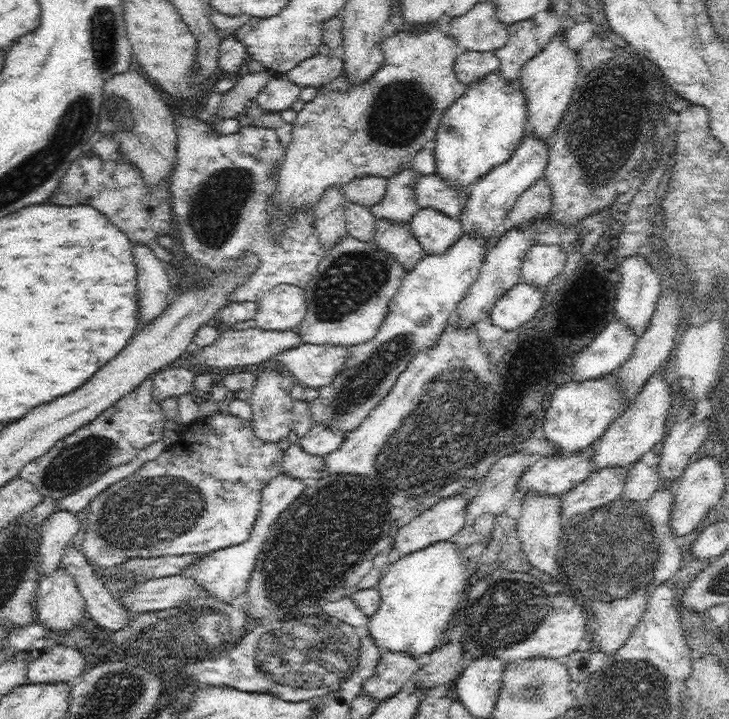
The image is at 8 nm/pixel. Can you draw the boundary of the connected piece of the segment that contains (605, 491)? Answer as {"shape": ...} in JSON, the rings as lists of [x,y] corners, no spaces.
{"shape":[[[606,466],[602,470],[594,470],[588,478],[562,497],[564,522],[597,508],[604,508],[622,498],[626,475],[627,469],[623,466]]]}

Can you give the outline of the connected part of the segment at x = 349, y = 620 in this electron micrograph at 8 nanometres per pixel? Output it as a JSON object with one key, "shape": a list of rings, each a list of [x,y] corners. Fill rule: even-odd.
{"shape":[[[350,596],[344,597],[334,601],[324,601],[320,607],[322,612],[326,612],[333,618],[342,620],[346,624],[354,627],[356,635],[360,638],[367,638],[369,632],[369,618],[354,604]]]}

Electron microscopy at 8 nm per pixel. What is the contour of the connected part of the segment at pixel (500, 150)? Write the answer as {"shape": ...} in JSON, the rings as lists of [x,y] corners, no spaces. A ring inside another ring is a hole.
{"shape":[[[500,72],[488,74],[466,86],[466,92],[454,104],[451,104],[448,110],[445,110],[435,136],[433,150],[435,173],[458,190],[462,190],[467,184],[476,182],[484,174],[488,174],[494,166],[506,162],[523,142],[527,134],[524,126],[529,116],[527,102],[520,88],[515,91],[512,89],[513,83],[508,83]]]}

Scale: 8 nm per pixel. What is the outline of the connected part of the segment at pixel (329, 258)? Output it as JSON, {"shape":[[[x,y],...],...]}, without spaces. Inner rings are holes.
{"shape":[[[346,234],[332,248],[326,249],[312,279],[305,286],[307,313],[300,323],[297,333],[306,344],[335,344],[336,346],[354,346],[376,336],[380,325],[386,318],[389,303],[398,294],[398,289],[407,270],[395,258],[378,248],[374,238],[358,240]]]}

